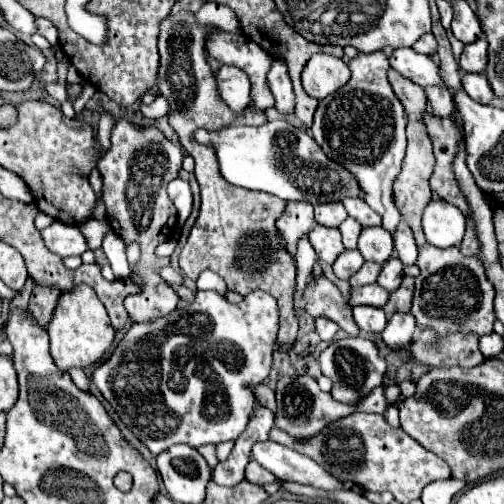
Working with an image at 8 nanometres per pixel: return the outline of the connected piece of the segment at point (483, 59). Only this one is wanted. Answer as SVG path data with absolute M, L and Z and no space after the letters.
M480 38L472 44L468 44L460 58L460 68L464 72L484 72L488 64L488 42L486 38Z

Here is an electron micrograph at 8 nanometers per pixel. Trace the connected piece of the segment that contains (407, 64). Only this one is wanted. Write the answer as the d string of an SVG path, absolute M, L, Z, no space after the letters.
M396 48L394 54L390 56L390 66L422 88L426 86L448 88L440 76L440 66L434 62L434 58L420 54L414 48Z

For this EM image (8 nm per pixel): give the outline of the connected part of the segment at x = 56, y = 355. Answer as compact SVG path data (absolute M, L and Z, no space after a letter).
M78 284L72 290L60 294L46 330L50 334L52 358L62 370L68 370L70 366L86 368L100 364L112 350L114 342L114 328L110 324L108 312L88 284Z

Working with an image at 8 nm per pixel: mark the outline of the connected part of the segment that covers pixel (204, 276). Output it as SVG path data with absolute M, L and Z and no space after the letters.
M204 270L200 274L200 278L196 280L196 286L198 286L198 290L216 290L220 294L226 292L226 286L224 286L222 278L216 276L216 272L210 272L210 270Z

